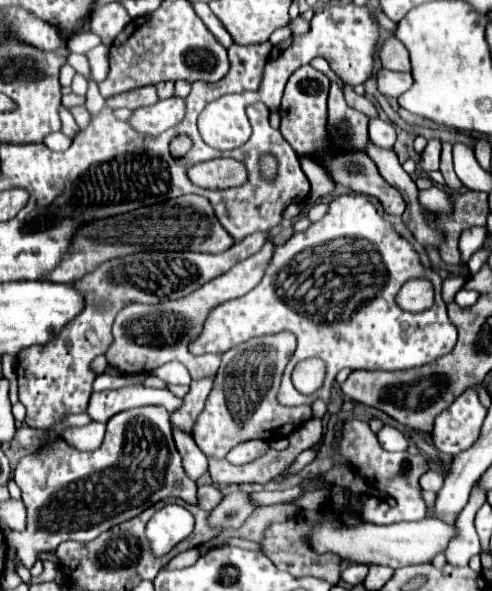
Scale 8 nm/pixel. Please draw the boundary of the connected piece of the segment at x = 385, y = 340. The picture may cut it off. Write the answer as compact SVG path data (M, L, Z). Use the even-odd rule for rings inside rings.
M363 193L334 197L320 221L312 223L302 233L294 233L284 245L276 245L276 255L272 255L264 279L248 295L220 303L220 307L208 313L204 331L192 339L188 349L194 355L224 353L250 337L276 331L294 333L298 349L284 371L278 391L278 401L290 407L312 405L320 397L328 401L334 377L344 367L402 371L422 367L448 355L456 345L456 327L450 323L446 303L440 295L442 279L432 269L420 265L412 245L382 219L376 207ZM310 271L320 273L316 275L318 279L308 279ZM418 277L436 281L436 301L430 309L420 313L402 311L394 297L408 279ZM298 357L318 357L326 363L324 383L310 395L298 393L290 381Z

